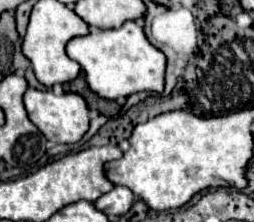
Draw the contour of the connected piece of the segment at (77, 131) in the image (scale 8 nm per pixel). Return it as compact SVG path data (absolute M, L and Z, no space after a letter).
M29 88L23 96L23 104L27 108L29 120L43 132L43 136L51 142L57 144L75 144L79 142L85 132L89 130L89 108L87 102L73 92L65 92L61 96L53 94L53 92L45 92L45 90L35 90Z

